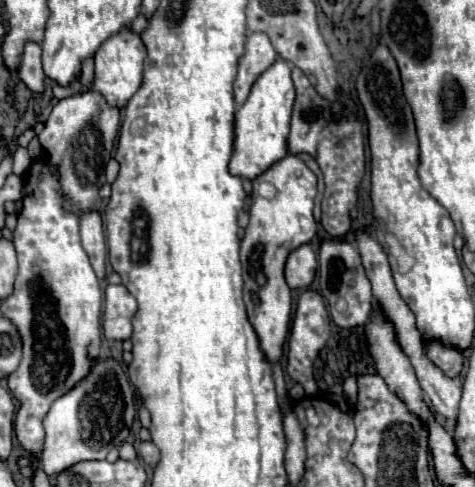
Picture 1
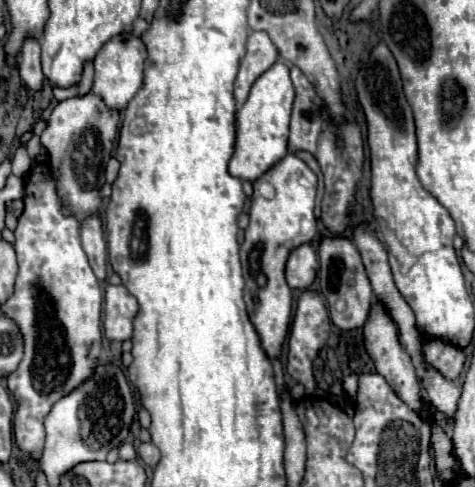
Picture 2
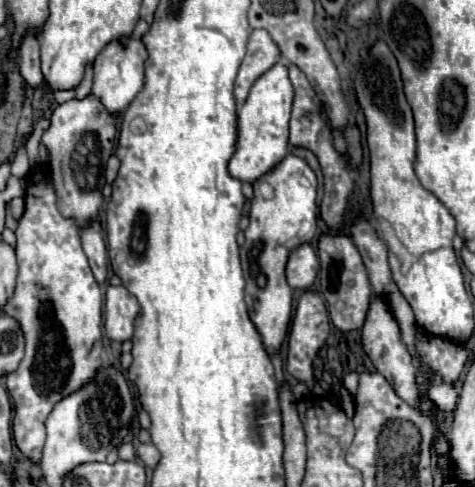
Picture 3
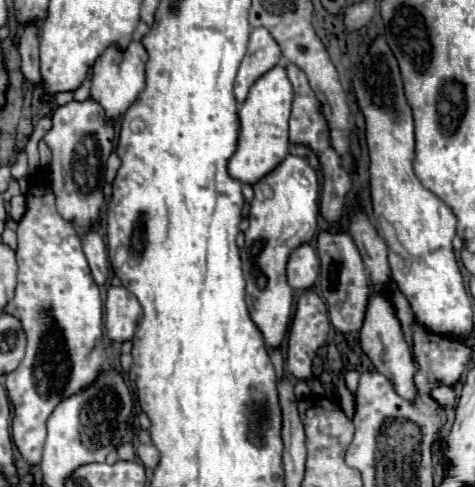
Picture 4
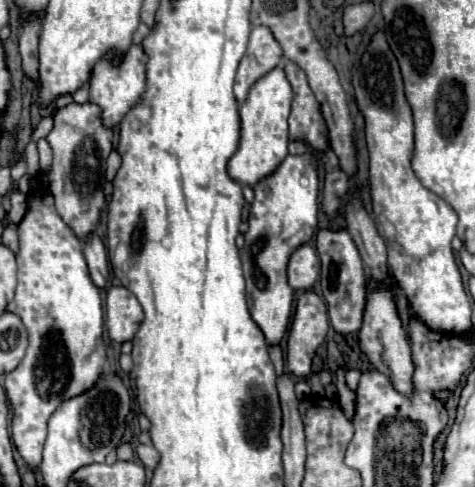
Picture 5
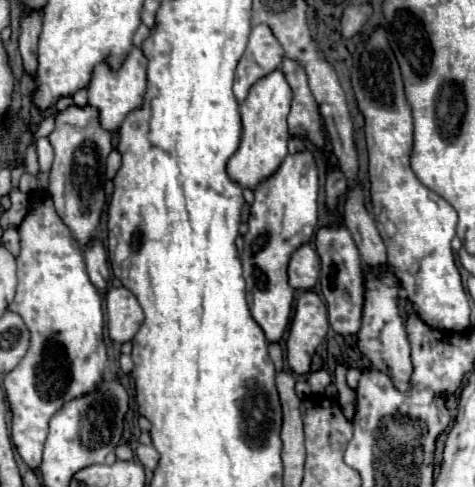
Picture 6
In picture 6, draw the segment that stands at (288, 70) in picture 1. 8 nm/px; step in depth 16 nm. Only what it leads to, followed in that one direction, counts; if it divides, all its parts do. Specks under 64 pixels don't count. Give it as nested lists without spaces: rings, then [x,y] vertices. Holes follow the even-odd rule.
[[[282,68],[272,70],[268,76],[260,78],[246,98],[246,102],[240,106],[242,116],[242,138],[238,150],[228,160],[228,176],[236,180],[240,186],[254,188],[260,180],[268,178],[280,162],[288,154],[288,112],[292,102],[292,88],[286,82],[286,76]]]

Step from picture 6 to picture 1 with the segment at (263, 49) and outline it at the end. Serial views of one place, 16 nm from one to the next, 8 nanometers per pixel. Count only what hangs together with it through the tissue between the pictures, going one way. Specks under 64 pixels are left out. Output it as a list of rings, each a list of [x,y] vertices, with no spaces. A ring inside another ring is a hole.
[[[262,32],[248,34],[244,56],[238,60],[238,74],[234,78],[234,102],[236,106],[242,106],[248,98],[248,92],[254,84],[254,80],[278,58],[274,52],[270,40]]]

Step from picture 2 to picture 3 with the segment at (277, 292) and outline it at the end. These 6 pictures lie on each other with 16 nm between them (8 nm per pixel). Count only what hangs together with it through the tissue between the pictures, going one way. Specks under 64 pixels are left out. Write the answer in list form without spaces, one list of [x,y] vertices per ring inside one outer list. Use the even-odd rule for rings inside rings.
[[[288,154],[278,162],[270,172],[260,180],[268,182],[274,188],[274,198],[266,200],[258,192],[258,182],[254,182],[254,198],[250,208],[250,226],[246,228],[246,240],[240,248],[240,260],[244,270],[244,300],[248,306],[250,320],[264,340],[264,348],[270,356],[280,352],[280,346],[286,338],[290,314],[292,314],[292,288],[286,282],[284,268],[292,248],[306,244],[316,234],[316,174],[310,166]]]

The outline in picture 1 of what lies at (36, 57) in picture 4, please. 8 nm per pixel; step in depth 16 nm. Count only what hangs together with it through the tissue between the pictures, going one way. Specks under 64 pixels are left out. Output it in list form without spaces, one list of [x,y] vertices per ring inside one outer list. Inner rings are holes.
[[[26,44],[22,54],[22,66],[20,66],[20,80],[34,92],[42,94],[46,86],[46,74],[42,70],[42,48],[40,44]]]

